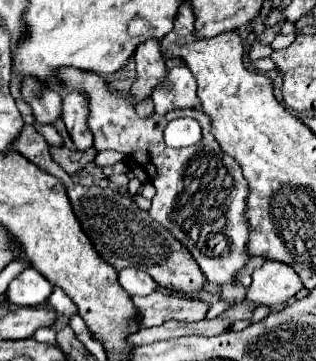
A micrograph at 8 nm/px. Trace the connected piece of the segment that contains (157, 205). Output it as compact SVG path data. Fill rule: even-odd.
M62 67L56 71L56 77L62 93L78 91L88 97L86 123L94 135L94 149L114 149L132 157L134 163L144 169L148 181L156 187L156 195L148 211L150 217L162 223L190 251L208 281L216 285L238 281L240 273L252 259L246 255L250 235L250 227L246 225L248 181L244 179L238 161L224 153L214 135L210 135L206 115L202 115L200 109L176 109L166 115L154 113L150 117L140 117L135 106L124 99L120 91L106 85L106 81L96 73L76 67ZM176 117L198 119L202 127L202 139L198 145L172 149L164 143L164 127Z

